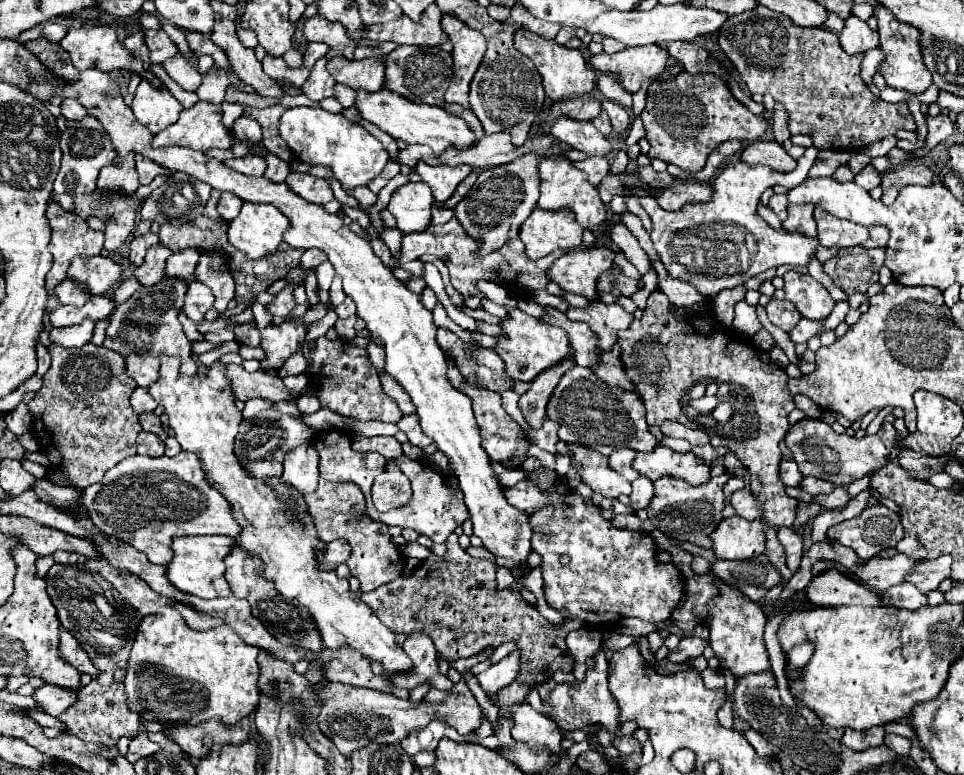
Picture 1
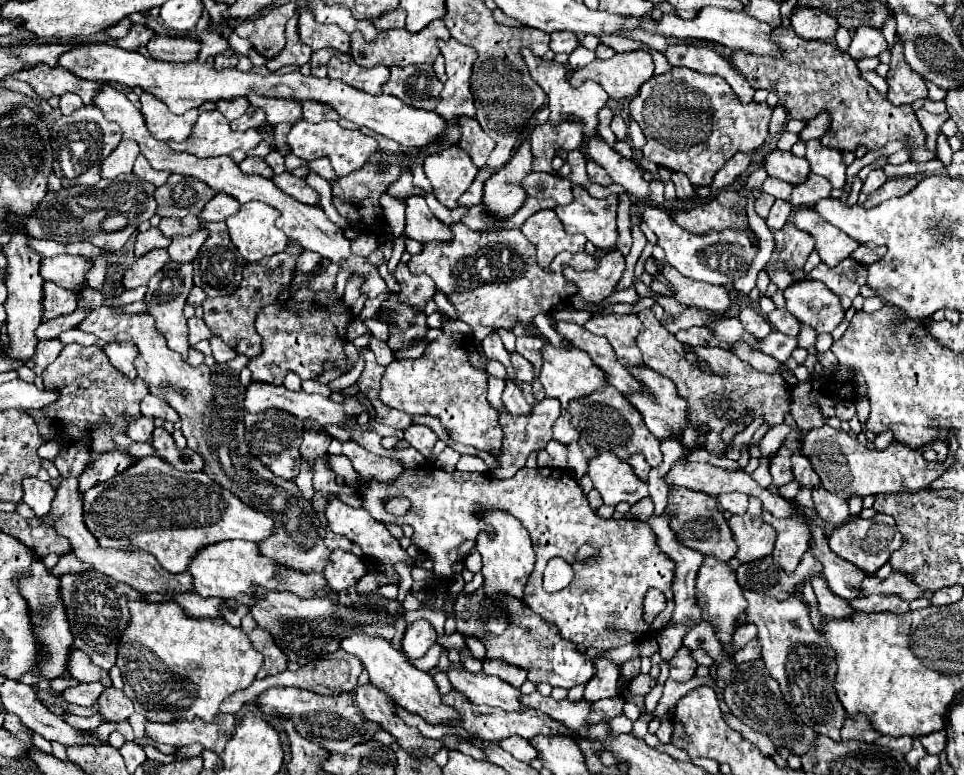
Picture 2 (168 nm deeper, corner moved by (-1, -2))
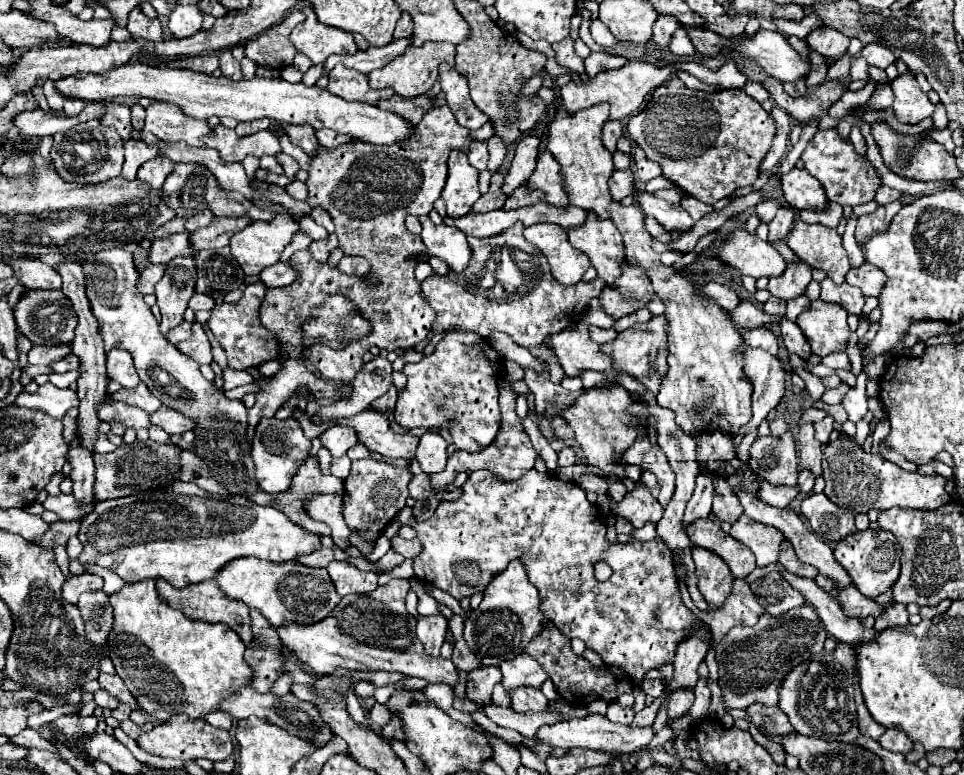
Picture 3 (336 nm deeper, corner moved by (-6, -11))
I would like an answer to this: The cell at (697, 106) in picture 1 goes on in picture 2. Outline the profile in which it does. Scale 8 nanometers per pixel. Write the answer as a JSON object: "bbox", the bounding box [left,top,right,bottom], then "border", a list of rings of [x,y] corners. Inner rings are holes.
{"bbox":[629,67,773,185],"border":[[[675,67],[669,73],[651,77],[629,105],[631,117],[639,123],[647,145],[643,147],[645,159],[663,165],[671,171],[681,171],[693,185],[709,185],[719,167],[737,151],[751,153],[759,149],[767,139],[767,125],[773,109],[767,103],[741,105],[729,83],[719,75],[705,75],[687,67]]]}

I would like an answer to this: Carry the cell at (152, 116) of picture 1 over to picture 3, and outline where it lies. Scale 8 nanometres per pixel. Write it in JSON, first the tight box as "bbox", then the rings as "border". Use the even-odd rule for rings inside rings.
{"bbox":[146,102,210,146],"border":[[[152,102],[146,108],[146,126],[150,134],[162,142],[186,142],[188,146],[204,146],[202,136],[210,134],[206,120],[188,118],[182,114],[180,106],[166,102]]]}

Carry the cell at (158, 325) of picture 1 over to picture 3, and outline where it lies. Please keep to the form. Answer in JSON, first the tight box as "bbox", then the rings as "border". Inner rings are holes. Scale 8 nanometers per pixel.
{"bbox":[156,258,196,334],"border":[[[174,258],[166,264],[164,278],[156,284],[156,298],[162,312],[160,332],[166,334],[184,320],[184,310],[194,294],[196,284],[196,262],[194,258]]]}

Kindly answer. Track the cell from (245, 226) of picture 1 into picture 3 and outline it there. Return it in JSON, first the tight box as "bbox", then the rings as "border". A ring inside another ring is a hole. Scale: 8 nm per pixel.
{"bbox":[230,214,300,274],"border":[[[278,214],[272,222],[256,220],[256,222],[252,222],[250,226],[246,226],[244,230],[236,232],[230,238],[230,254],[238,262],[238,266],[242,268],[244,274],[260,274],[262,268],[272,266],[272,264],[276,264],[280,260],[282,250],[290,244],[292,236],[298,230],[300,230],[298,222],[292,216],[288,216],[288,214]]]}

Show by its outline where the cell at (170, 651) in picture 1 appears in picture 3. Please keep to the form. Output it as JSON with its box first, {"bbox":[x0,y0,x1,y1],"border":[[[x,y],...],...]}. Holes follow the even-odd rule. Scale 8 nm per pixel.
{"bbox":[108,580,252,722],"border":[[[154,580],[126,584],[120,592],[110,596],[110,606],[114,610],[114,626],[108,634],[110,660],[132,696],[138,700],[144,712],[154,716],[154,720],[164,722],[174,714],[186,714],[194,720],[202,718],[204,714],[218,710],[220,700],[232,696],[234,690],[250,682],[252,670],[244,662],[246,646],[240,636],[230,626],[192,620],[180,610],[170,608],[158,596]]]}

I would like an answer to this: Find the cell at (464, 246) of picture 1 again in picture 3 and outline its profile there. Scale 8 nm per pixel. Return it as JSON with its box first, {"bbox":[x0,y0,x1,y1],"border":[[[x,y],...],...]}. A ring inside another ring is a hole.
{"bbox":[422,222,606,384],"border":[[[516,222],[508,230],[490,238],[468,236],[472,248],[468,268],[462,274],[450,272],[448,276],[430,276],[422,282],[422,294],[436,310],[432,334],[446,332],[448,328],[478,332],[482,338],[488,338],[492,330],[504,332],[516,344],[528,348],[536,358],[549,363],[551,381],[559,384],[564,372],[555,354],[544,346],[544,336],[574,326],[582,318],[588,302],[600,296],[606,282],[602,278],[578,282],[574,286],[556,282],[546,256],[526,242],[522,230],[524,224]]]}

